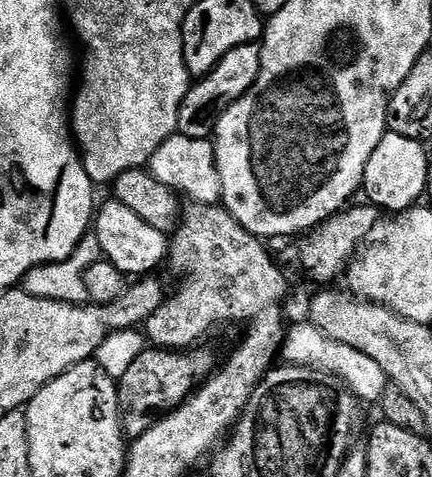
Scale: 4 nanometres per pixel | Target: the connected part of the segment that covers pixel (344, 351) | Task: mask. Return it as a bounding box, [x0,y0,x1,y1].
[281,323,389,403]

